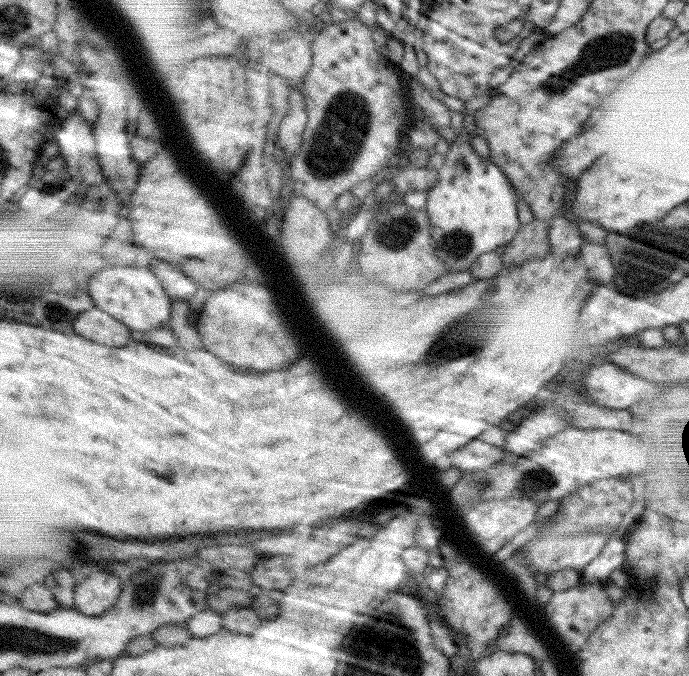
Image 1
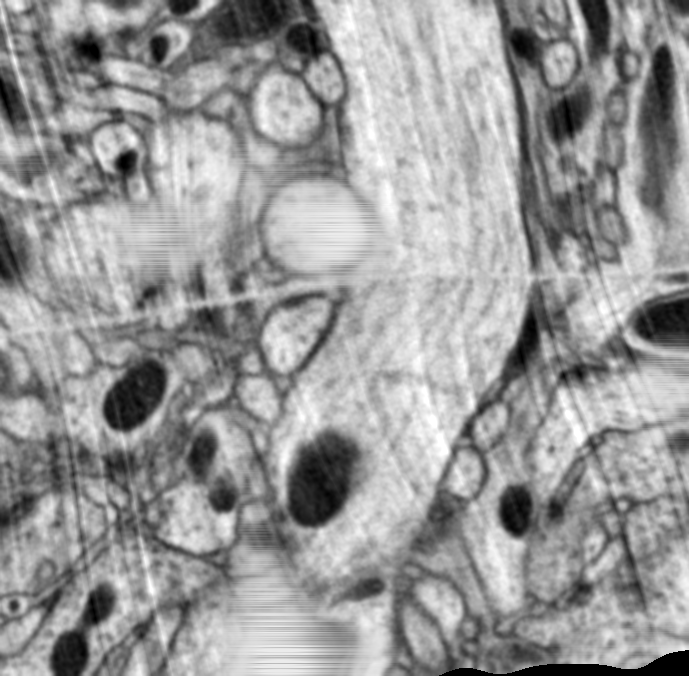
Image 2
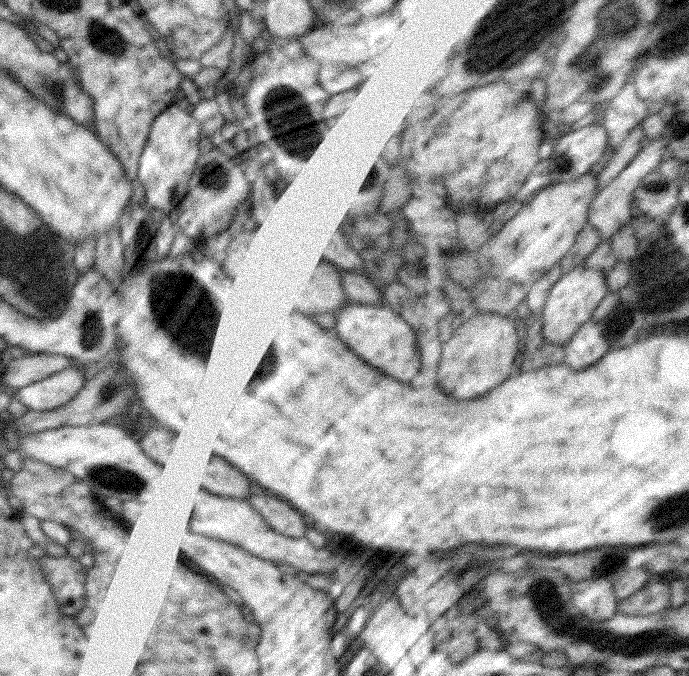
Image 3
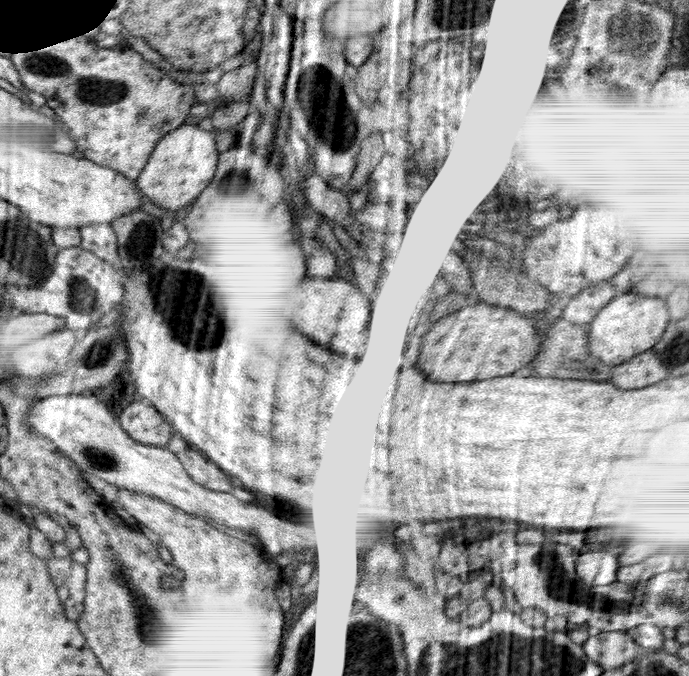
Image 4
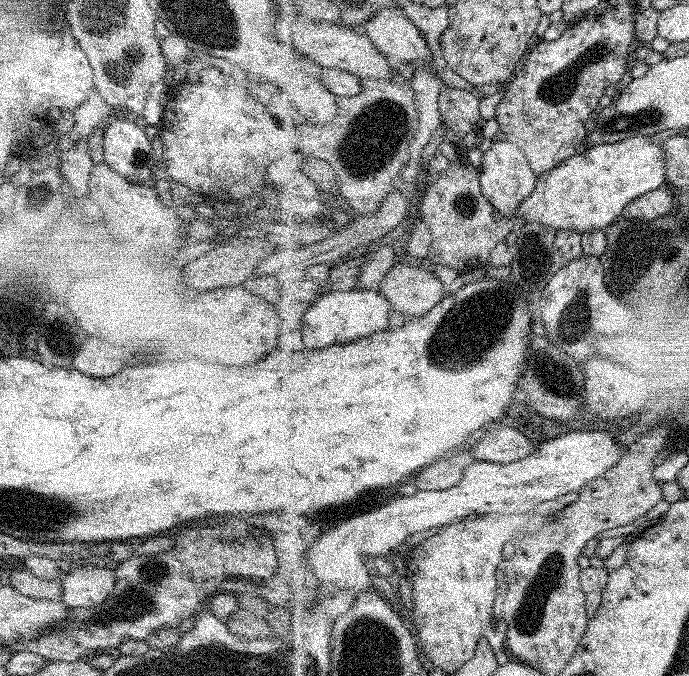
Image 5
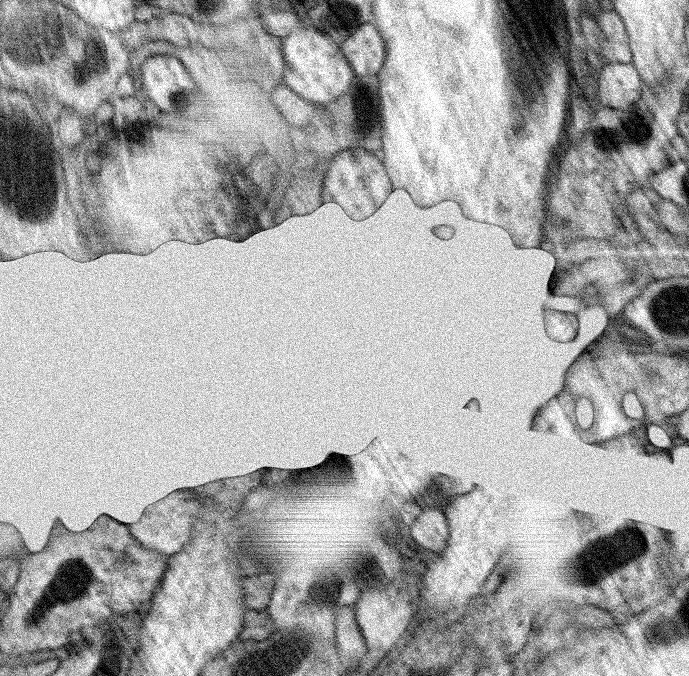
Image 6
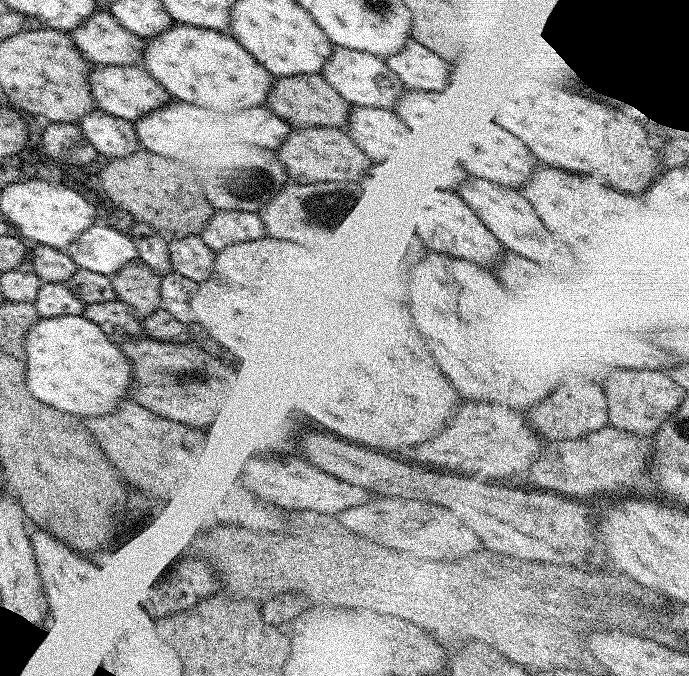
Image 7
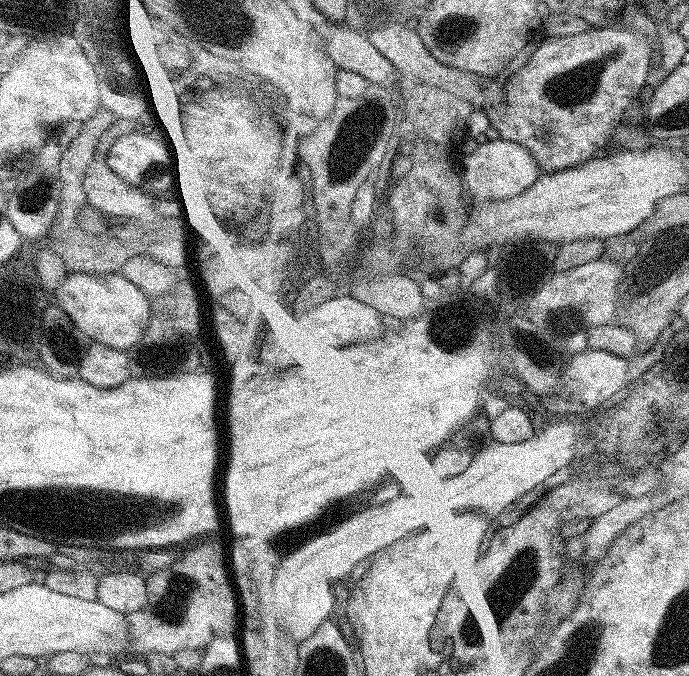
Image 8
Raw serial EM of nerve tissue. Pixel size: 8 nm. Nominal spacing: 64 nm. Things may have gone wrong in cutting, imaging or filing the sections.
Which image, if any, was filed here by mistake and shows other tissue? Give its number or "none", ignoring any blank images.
7

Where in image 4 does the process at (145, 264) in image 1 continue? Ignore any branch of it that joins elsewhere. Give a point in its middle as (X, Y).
(641, 267)

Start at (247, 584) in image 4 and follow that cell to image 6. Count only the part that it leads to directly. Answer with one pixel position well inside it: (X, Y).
(607, 390)

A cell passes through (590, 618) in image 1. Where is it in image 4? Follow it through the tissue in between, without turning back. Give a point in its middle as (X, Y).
(68, 576)

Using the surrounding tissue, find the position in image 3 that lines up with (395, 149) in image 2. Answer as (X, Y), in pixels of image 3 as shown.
(528, 420)

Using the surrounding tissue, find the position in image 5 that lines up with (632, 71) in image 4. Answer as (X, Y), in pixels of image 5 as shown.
(107, 44)

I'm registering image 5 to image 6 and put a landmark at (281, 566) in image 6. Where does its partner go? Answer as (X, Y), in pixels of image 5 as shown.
(546, 277)

